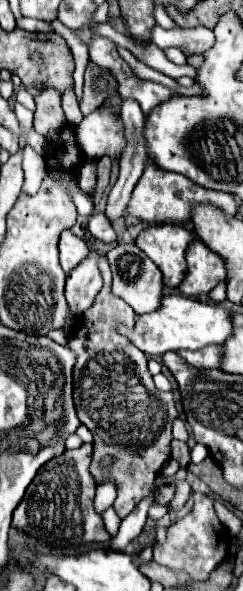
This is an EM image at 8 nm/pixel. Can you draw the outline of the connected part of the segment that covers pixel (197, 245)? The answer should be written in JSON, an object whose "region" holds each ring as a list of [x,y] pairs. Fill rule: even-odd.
{"region":[[[197,236],[187,248],[187,272],[183,282],[179,284],[179,292],[197,298],[209,294],[219,282],[227,280],[227,266],[225,260],[211,252]]]}

